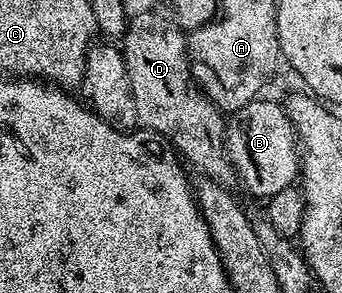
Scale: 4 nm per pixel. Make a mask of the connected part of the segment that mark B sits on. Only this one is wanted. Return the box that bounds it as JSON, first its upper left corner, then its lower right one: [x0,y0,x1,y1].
[226,101,300,200]

